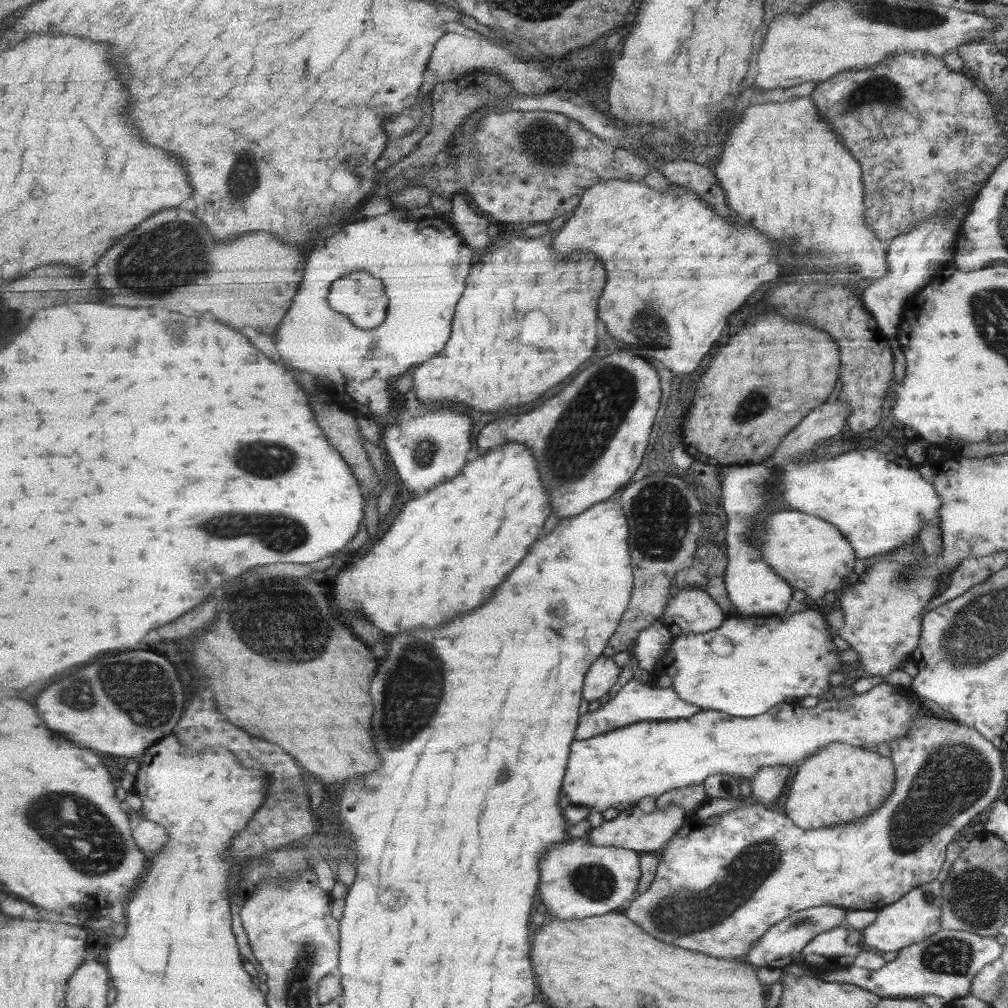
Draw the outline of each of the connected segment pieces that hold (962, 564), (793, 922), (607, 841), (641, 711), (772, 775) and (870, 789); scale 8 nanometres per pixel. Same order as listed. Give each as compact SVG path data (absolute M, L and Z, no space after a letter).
M998 550L985 556L962 558L949 572L949 585L937 597L931 597L926 610L931 610L952 598L957 598L971 586L983 582L990 574L1001 570L1006 564L1007 551Z
M823 905L812 906L797 912L791 913L789 916L771 925L762 938L754 942L754 946L748 950L745 956L745 962L759 968L761 966L767 968L783 968L787 965L799 965L800 950L809 942L816 934L831 930L839 925L846 925L844 920L845 909L838 906Z
M669 805L667 809L655 809L649 814L645 814L639 806L633 806L631 809L621 811L617 819L603 821L599 828L595 828L586 836L595 846L617 846L647 854L659 848L665 848L676 833L691 819L687 811L679 805Z
M631 679L627 681L602 707L589 709L581 718L576 730L577 740L587 740L600 734L607 733L623 726L629 726L639 721L674 721L682 718L695 716L700 711L700 706L687 702L671 687L671 684L662 681L657 687L651 686L651 679L646 682Z
M761 766L759 772L753 775L753 779L749 782L750 800L757 802L757 805L761 805L765 809L771 808L773 800L781 792L788 774L789 768L787 766Z
M831 743L799 765L783 806L785 815L803 830L857 821L883 805L893 790L893 774L890 758L863 748Z

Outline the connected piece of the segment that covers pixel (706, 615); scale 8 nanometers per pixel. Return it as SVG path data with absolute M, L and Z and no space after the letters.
M679 588L675 597L670 596L663 624L675 634L701 634L715 630L724 621L726 613L704 590L699 588Z

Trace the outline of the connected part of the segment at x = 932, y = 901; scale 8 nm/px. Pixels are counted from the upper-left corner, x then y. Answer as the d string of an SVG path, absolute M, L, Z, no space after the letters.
M949 842L941 870L937 877L927 884L917 886L903 894L899 900L883 906L876 911L876 917L872 923L867 925L862 934L862 945L868 950L882 954L884 952L895 952L911 944L917 944L924 938L935 934L939 929L941 883L945 881L946 874L950 871L953 861L960 855L961 847L956 842Z

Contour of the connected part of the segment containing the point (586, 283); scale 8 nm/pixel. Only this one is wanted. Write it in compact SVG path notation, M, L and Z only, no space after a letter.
M499 234L497 242L482 252L485 252L483 260L471 268L471 276L467 278L467 290L457 306L449 342L431 360L412 370L417 397L423 404L465 404L483 412L501 412L521 404L533 404L551 388L559 386L565 376L571 378L579 372L579 368L595 354L599 342L597 310L607 282L605 266L595 254L575 254L565 266L565 260L561 260L545 240L527 236L513 236L507 240L505 234Z

